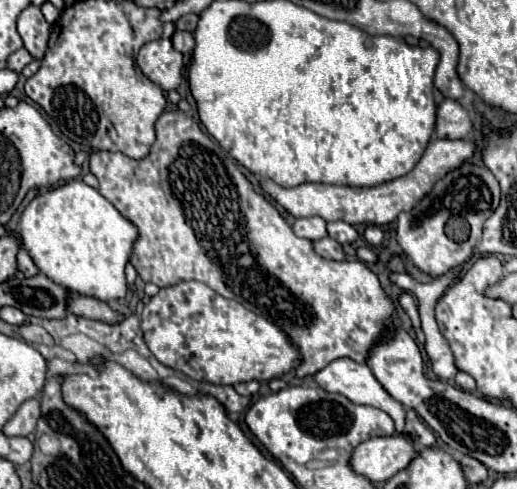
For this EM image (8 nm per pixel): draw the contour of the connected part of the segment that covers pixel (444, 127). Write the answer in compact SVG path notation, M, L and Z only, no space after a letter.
M445 99L437 107L437 135L439 139L465 139L473 131L469 111L455 99Z

